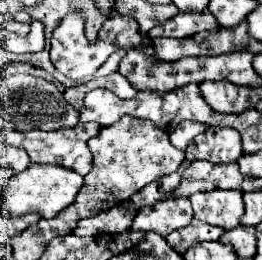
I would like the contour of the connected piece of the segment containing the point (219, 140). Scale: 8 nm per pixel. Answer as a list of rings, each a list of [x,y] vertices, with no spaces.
[[[207,128],[185,148],[185,160],[211,160],[215,164],[237,162],[241,154],[241,136],[231,128]]]

